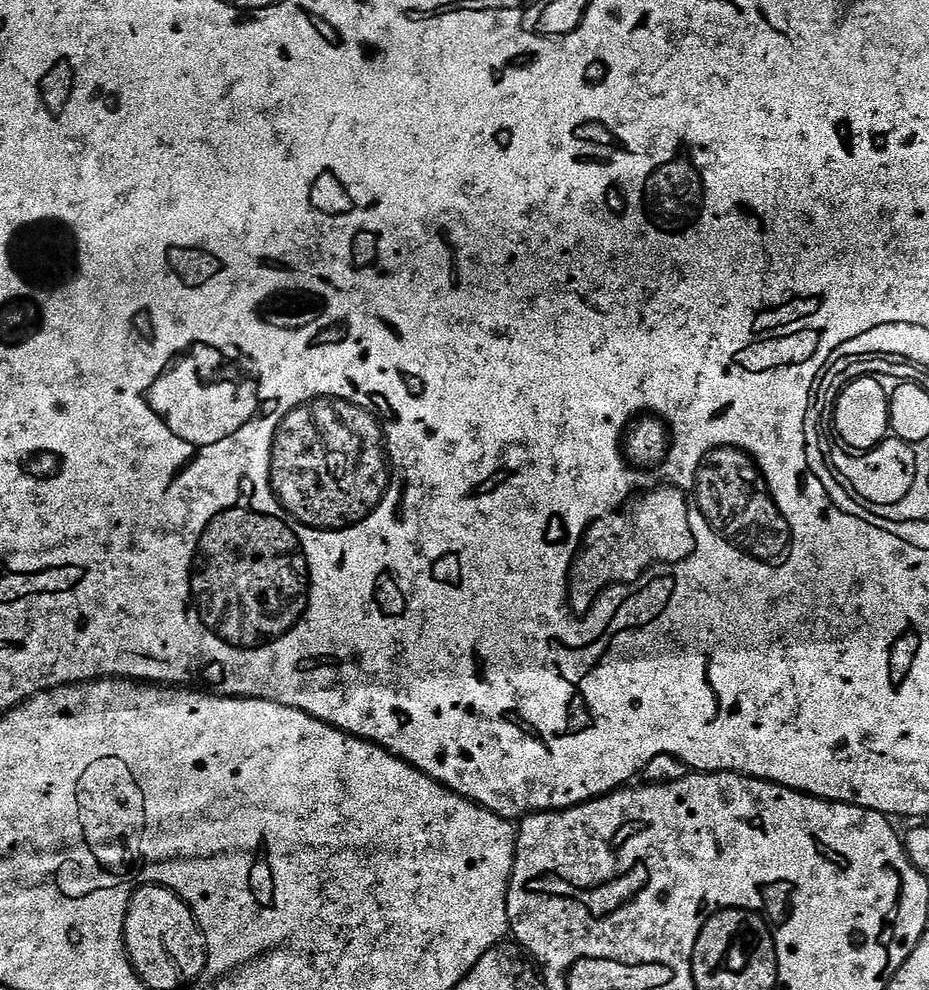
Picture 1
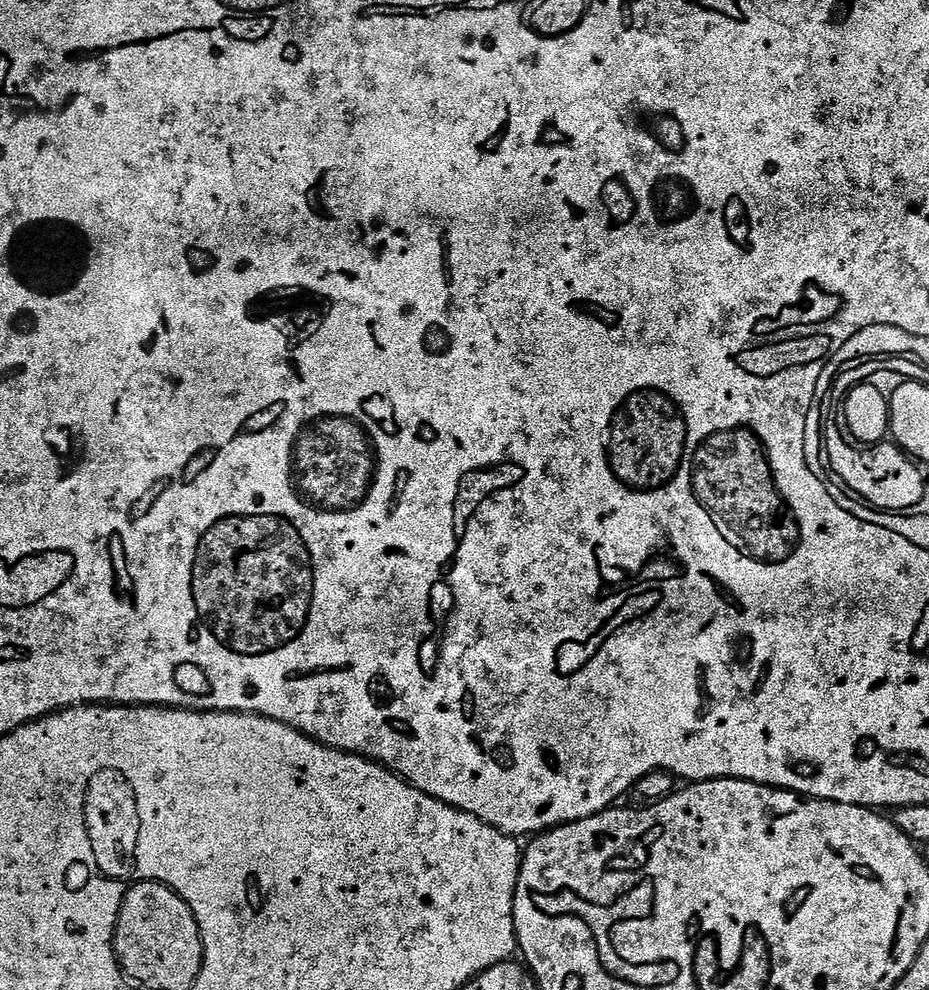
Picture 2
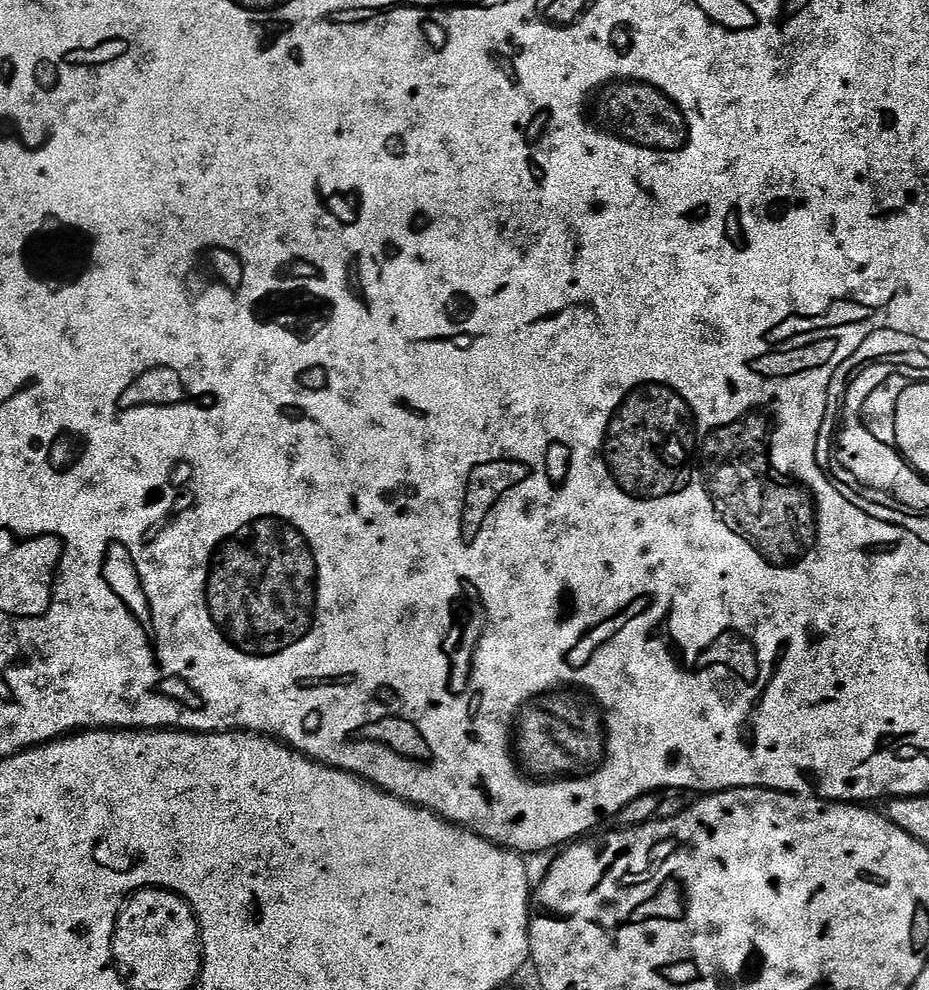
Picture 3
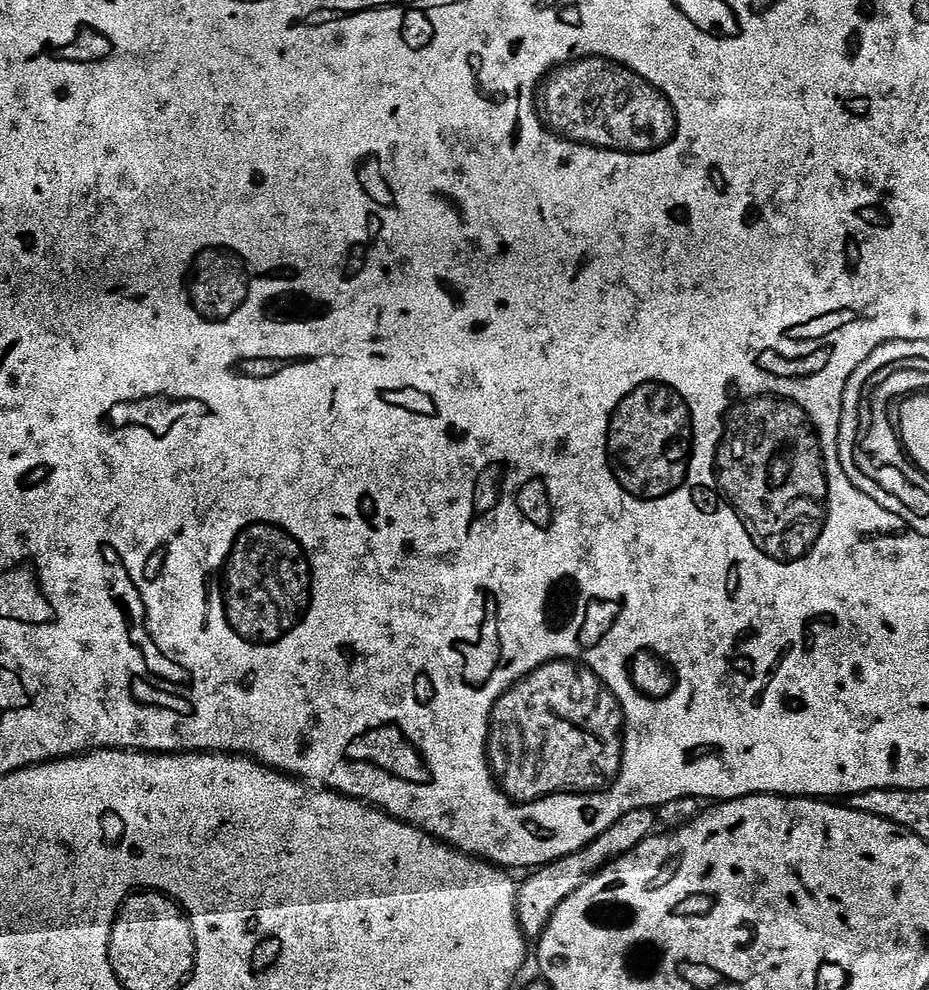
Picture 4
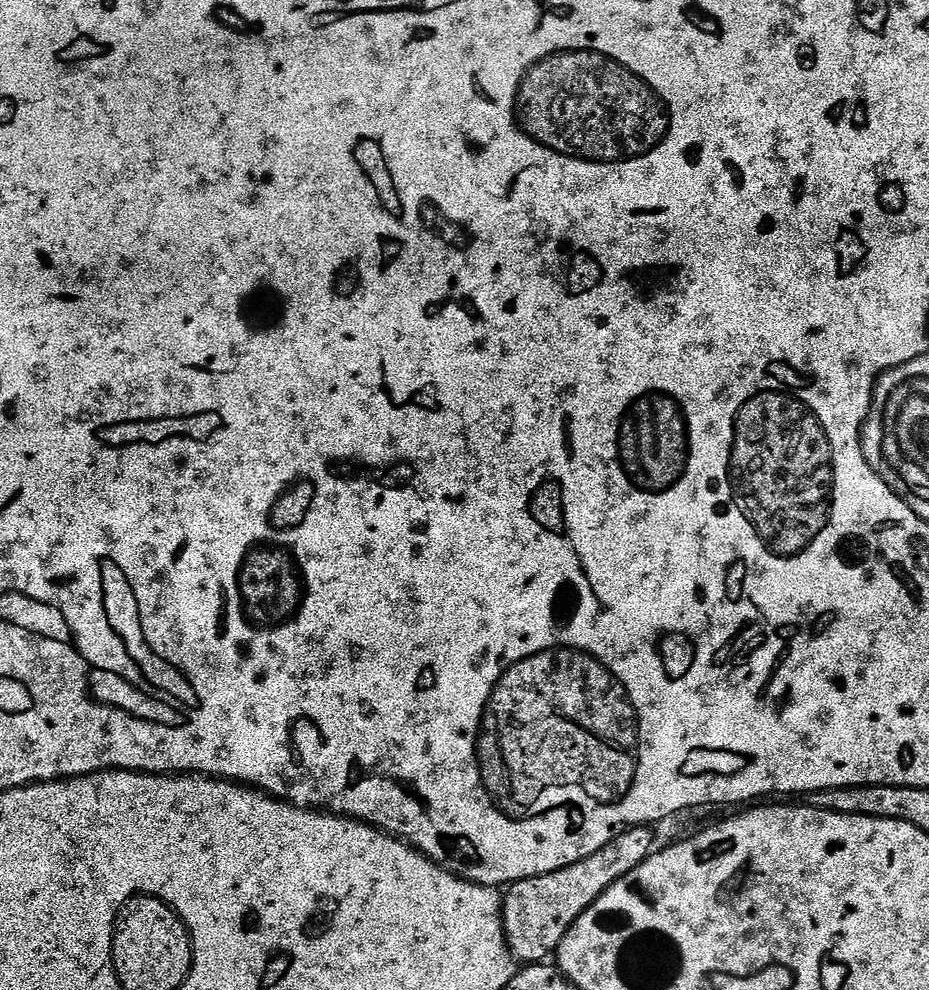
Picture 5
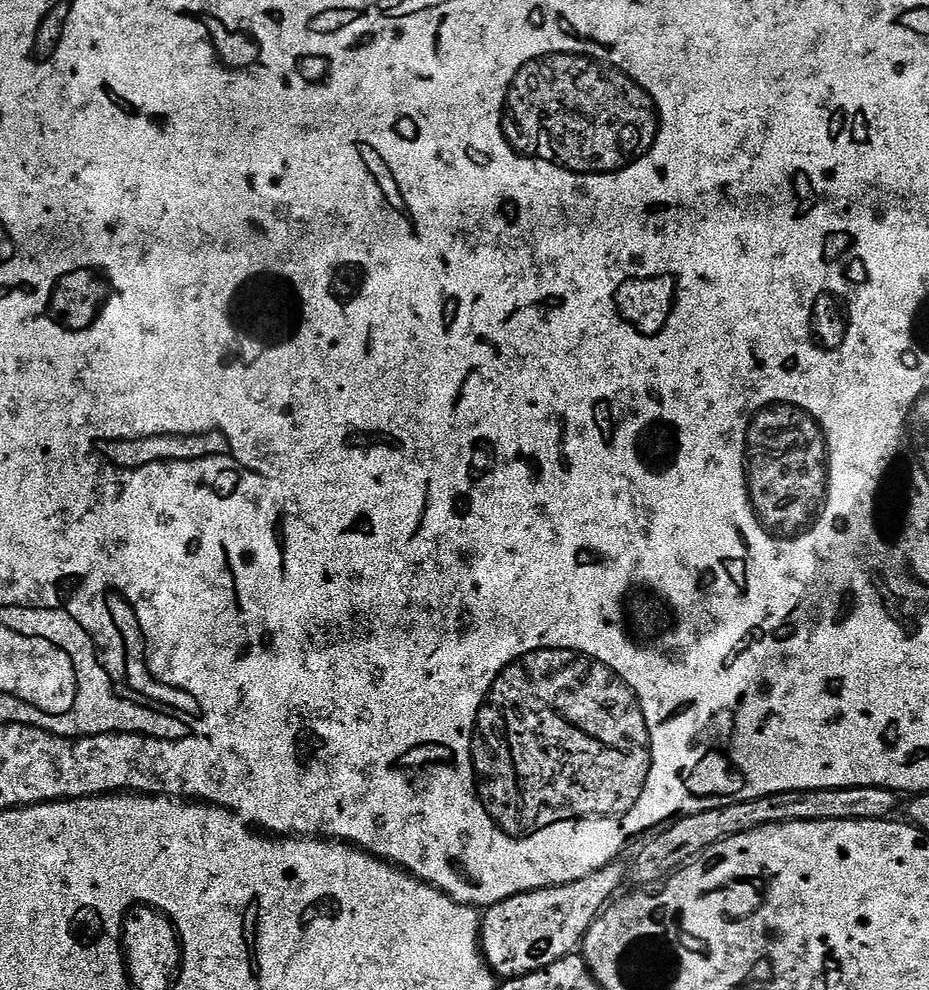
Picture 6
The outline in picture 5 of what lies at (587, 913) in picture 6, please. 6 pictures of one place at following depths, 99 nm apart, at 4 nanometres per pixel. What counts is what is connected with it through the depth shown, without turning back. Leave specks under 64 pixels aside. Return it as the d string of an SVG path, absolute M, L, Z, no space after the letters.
M649 825L629 828L616 836L615 839L606 842L606 846L602 846L602 850L594 850L594 854L590 854L590 858L582 858L582 862L574 862L574 866L566 866L562 870L554 870L550 874L526 878L518 881L517 884L507 885L502 896L504 937L508 939L508 948L517 961L524 966L547 961L560 947L562 938L566 938L566 934L572 929L576 919L605 890L610 886L614 886L614 882L618 882L618 879L625 877L631 870L634 870L635 866L640 865L646 857L651 855L655 847L652 832L653 829Z

